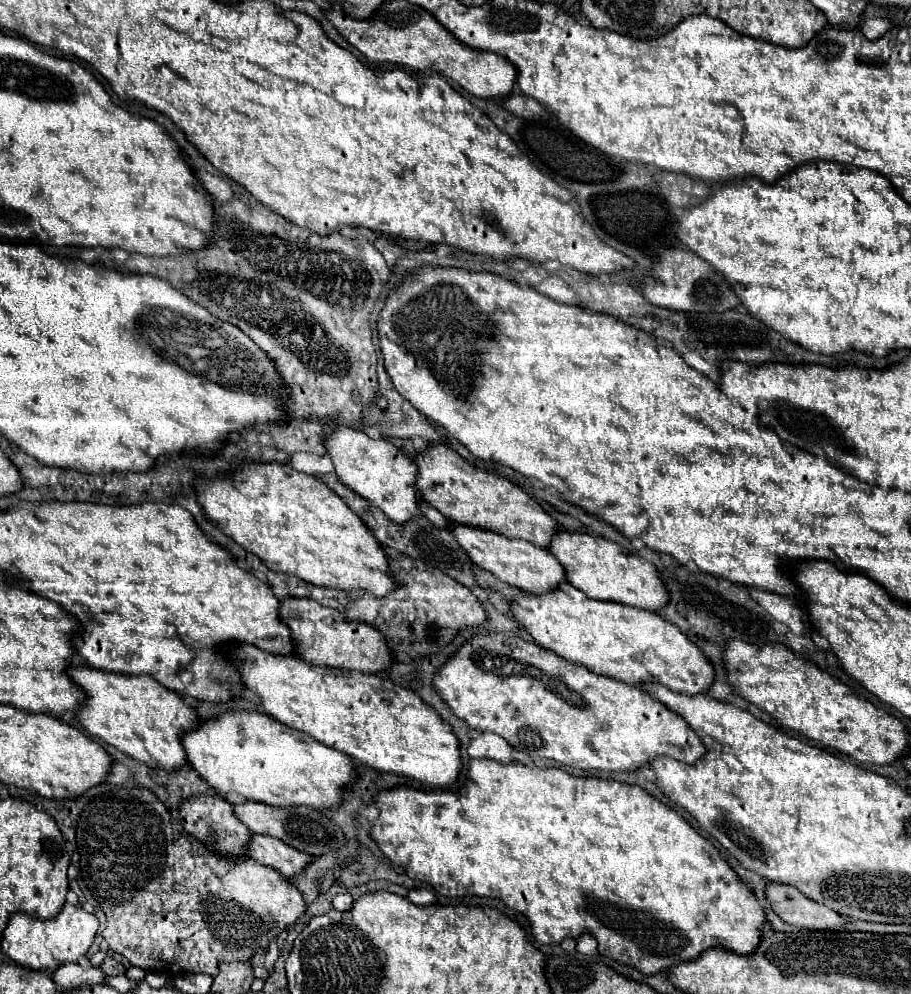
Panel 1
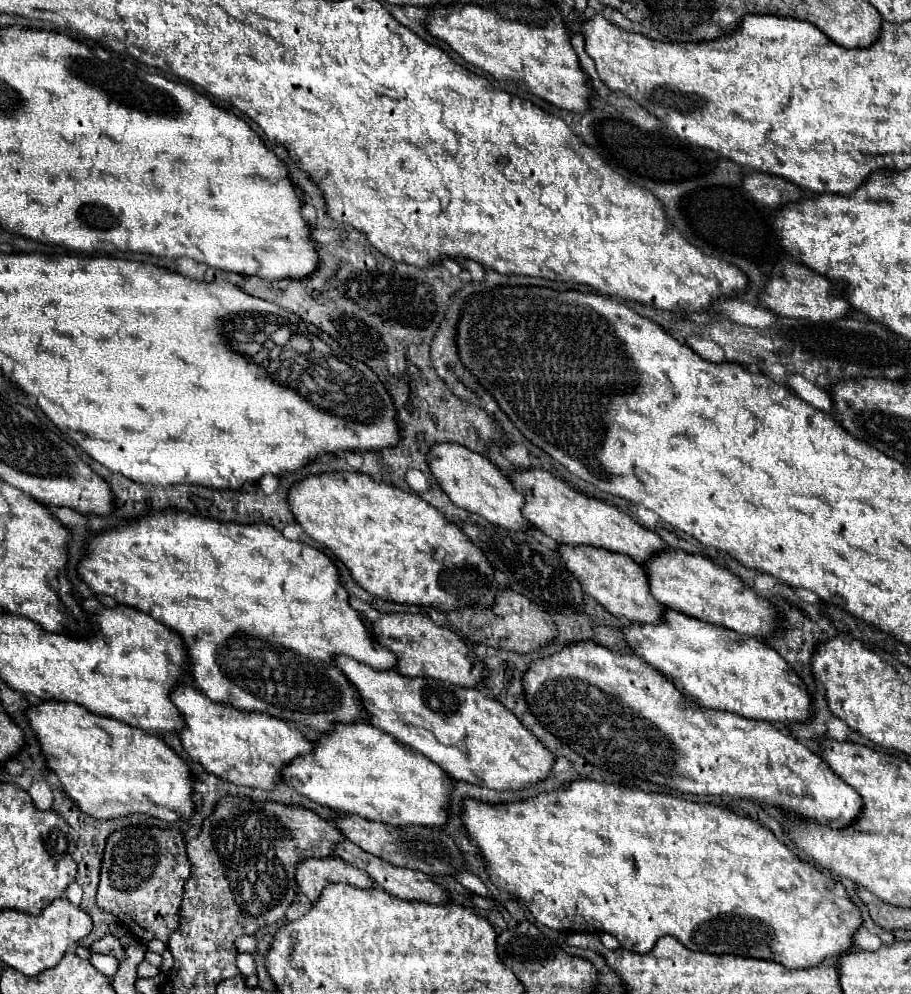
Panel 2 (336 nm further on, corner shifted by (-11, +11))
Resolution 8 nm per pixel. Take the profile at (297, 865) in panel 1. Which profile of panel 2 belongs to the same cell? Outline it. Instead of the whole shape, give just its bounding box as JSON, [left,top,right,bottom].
[336,840,452,904]

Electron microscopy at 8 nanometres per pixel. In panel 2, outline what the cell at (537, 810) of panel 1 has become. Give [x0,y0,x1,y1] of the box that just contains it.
[464,780,862,968]

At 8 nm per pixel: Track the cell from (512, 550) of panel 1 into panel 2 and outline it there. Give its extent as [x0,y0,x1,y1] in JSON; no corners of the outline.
[560,546,664,624]

